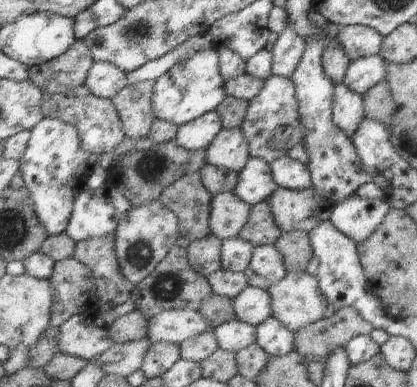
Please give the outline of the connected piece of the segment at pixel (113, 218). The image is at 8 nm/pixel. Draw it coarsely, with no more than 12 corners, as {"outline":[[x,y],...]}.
{"outline":[[84,188],[65,233],[74,243],[113,235],[130,209],[114,188]]}

